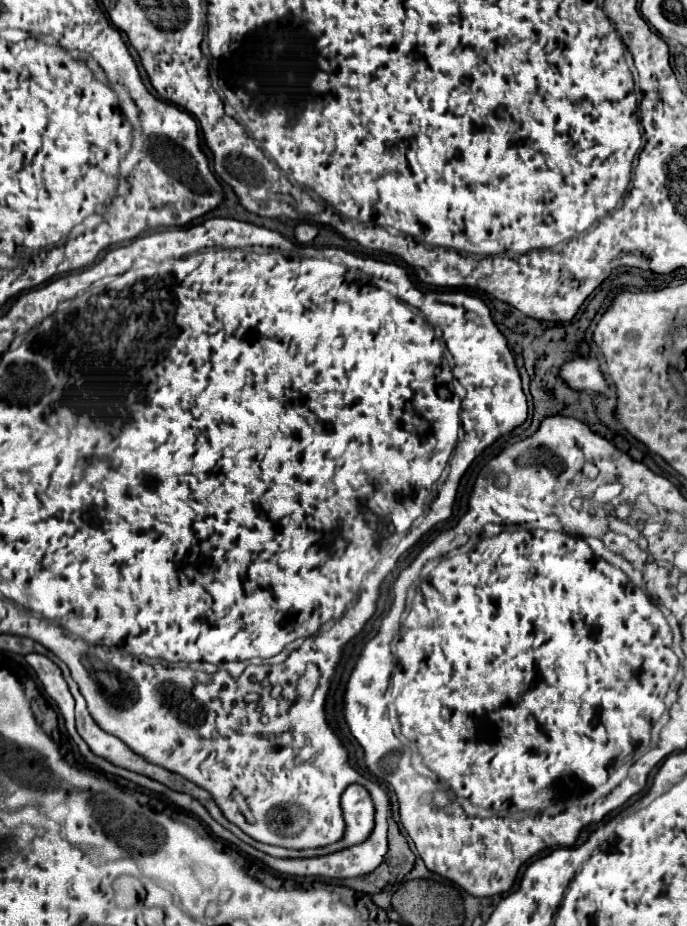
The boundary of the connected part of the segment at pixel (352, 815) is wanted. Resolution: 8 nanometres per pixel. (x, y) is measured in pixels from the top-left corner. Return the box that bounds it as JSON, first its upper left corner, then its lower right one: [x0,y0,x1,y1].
[292,784,374,856]

